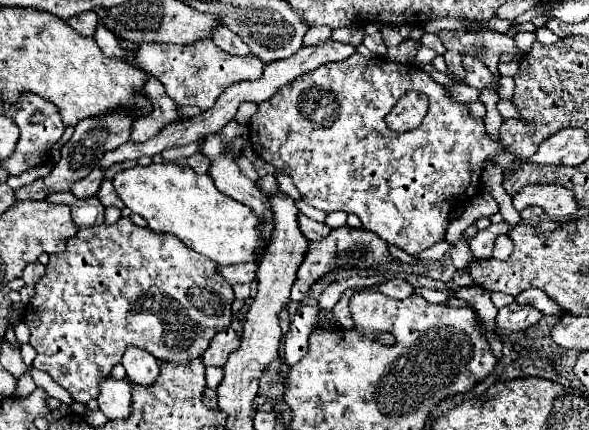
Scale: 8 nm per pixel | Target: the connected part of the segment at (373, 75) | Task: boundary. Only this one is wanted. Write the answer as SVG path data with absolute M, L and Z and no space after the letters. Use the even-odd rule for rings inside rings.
M359 53L299 75L299 79L281 87L271 99L259 103L259 111L249 123L251 147L255 153L279 173L289 175L307 205L325 213L353 213L361 219L365 229L409 255L419 255L444 238L453 207L469 201L473 191L479 189L479 177L487 159L497 161L507 173L519 165L515 155L503 151L501 141L491 141L487 137L483 119L473 119L469 115L469 105L451 101L445 87L435 83L425 71L417 71L409 63L381 61L379 57L367 59ZM407 91L425 93L429 111L417 129L395 133L387 129L385 115Z

